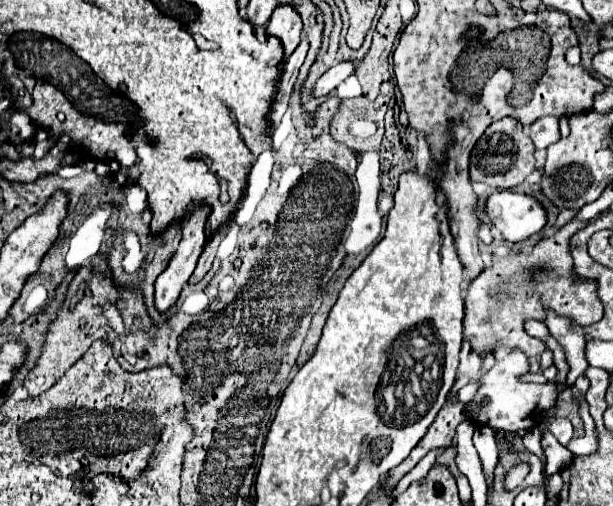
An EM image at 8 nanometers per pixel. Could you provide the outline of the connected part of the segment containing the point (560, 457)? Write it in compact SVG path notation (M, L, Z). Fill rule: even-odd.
M539 426L541 432L543 432L543 440L541 440L541 446L543 446L543 452L547 456L547 474L553 474L553 472L561 472L573 458L575 454L571 450L567 450L565 446L561 446L543 426Z

